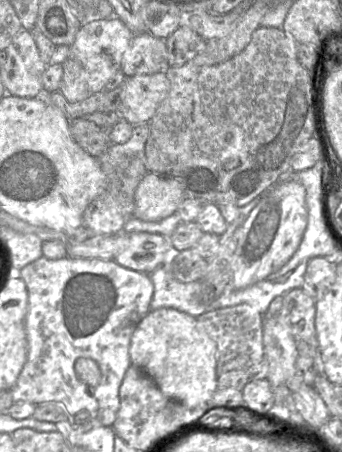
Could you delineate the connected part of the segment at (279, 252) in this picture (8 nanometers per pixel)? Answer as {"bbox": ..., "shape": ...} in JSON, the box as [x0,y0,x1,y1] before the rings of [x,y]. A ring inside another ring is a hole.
{"bbox":[232,181,308,289],"shape":[[[280,181],[266,191],[236,232],[236,249],[232,256],[232,287],[245,289],[264,280],[297,251],[308,223],[306,190],[296,181]]]}

